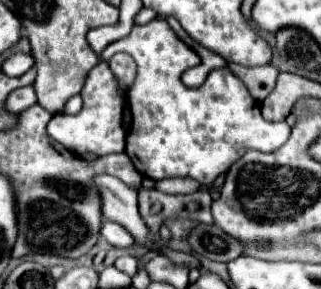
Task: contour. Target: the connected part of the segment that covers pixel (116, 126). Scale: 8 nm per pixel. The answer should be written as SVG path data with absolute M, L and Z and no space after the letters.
M106 61L98 63L90 71L86 85L82 89L82 99L84 99L82 111L76 115L66 115L66 113L54 115L46 127L48 135L76 155L82 155L88 151L96 155L124 153L126 131L122 129L122 99L118 91L120 91L118 81L108 69L108 63Z

